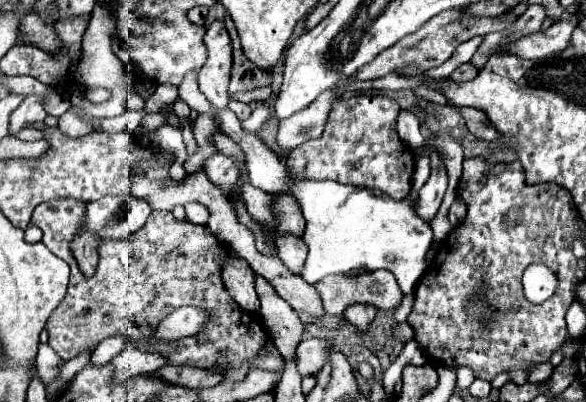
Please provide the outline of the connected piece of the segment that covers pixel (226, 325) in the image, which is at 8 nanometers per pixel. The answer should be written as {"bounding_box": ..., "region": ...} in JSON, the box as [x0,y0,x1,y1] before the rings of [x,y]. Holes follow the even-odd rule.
{"bounding_box":[31,198,283,382],"region":[[[59,198],[59,200],[39,204],[31,218],[31,224],[35,224],[37,228],[43,230],[41,242],[57,258],[63,258],[71,268],[67,294],[65,294],[63,302],[53,310],[53,314],[49,316],[47,324],[45,324],[45,330],[49,332],[49,346],[63,360],[71,360],[71,358],[79,356],[81,352],[93,352],[105,338],[121,334],[121,336],[127,336],[129,346],[133,350],[161,354],[167,360],[167,366],[191,366],[191,368],[207,370],[211,374],[221,374],[223,382],[245,380],[247,372],[253,368],[271,370],[271,372],[283,368],[283,356],[279,354],[271,334],[265,330],[259,314],[255,314],[255,312],[249,314],[249,312],[241,310],[241,306],[229,296],[229,292],[223,284],[223,278],[221,278],[221,270],[223,270],[223,260],[231,252],[215,238],[215,234],[207,226],[179,222],[179,220],[175,220],[175,216],[171,212],[151,212],[145,226],[141,230],[137,230],[135,234],[131,234],[131,238],[103,242],[99,246],[101,258],[99,258],[97,274],[93,278],[85,278],[81,274],[81,270],[77,268],[77,262],[69,250],[69,242],[75,238],[77,228],[83,222],[83,214],[85,214],[85,202],[73,202],[73,198],[69,198],[69,200]],[[181,306],[195,306],[205,312],[207,322],[205,322],[203,330],[195,336],[187,336],[187,338],[173,340],[173,342],[155,340],[153,334],[155,334],[159,322],[167,314],[171,314],[175,308],[181,308]]]}

